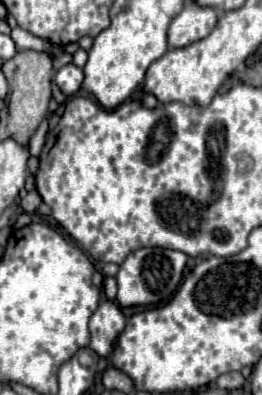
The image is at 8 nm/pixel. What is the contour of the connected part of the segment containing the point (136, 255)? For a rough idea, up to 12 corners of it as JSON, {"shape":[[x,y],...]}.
{"shape":[[162,247],[132,251],[120,265],[118,303],[162,305],[188,257]]}

